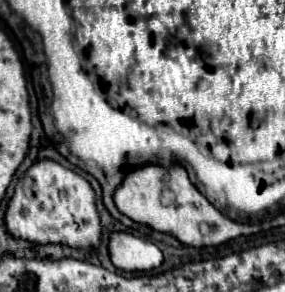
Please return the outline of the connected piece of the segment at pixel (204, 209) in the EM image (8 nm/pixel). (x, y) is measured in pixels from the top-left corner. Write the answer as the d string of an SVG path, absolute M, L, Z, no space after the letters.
M146 165L134 169L126 175L124 183L114 193L114 203L136 223L144 223L160 233L170 233L180 243L190 247L210 247L220 245L240 235L246 235L240 223L224 217L188 179L188 173L180 165L172 165L170 169L160 165Z

